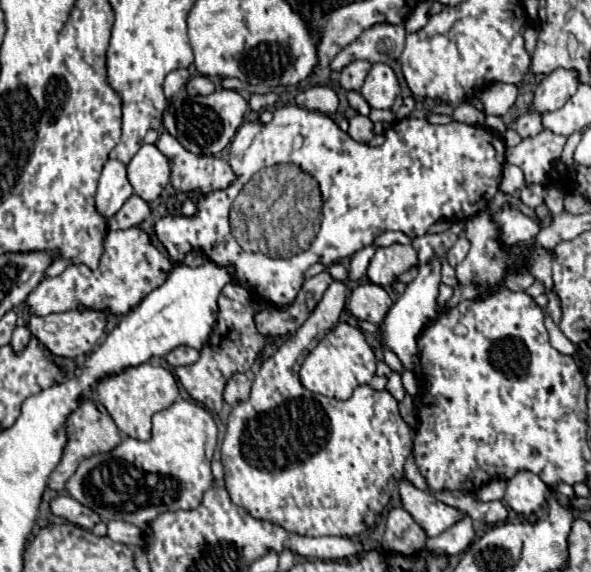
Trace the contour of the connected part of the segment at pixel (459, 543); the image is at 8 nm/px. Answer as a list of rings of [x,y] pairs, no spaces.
[[[465,515],[461,517],[461,521],[457,521],[455,525],[451,525],[445,533],[441,533],[439,537],[431,537],[427,539],[425,551],[433,551],[433,553],[447,553],[447,555],[455,555],[461,553],[469,547],[469,543],[473,541],[475,531],[473,531],[473,523],[471,517]]]

